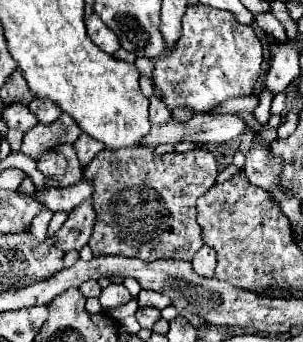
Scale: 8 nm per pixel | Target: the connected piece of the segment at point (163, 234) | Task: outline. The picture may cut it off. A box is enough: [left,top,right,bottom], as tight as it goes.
[49,145,217,261]

